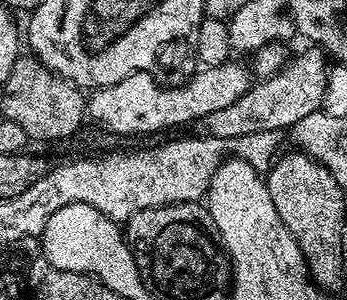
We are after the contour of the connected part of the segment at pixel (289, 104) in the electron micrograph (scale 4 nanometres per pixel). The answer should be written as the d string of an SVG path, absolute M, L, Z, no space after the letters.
M318 48L307 49L311 50L297 55L296 58L294 55L287 65L271 78L252 84L237 101L229 104L229 108L221 108L221 112L209 112L209 116L198 118L193 123L194 137L234 140L249 136L253 132L287 132L293 124L297 124L297 120L320 110L327 87L329 58Z

